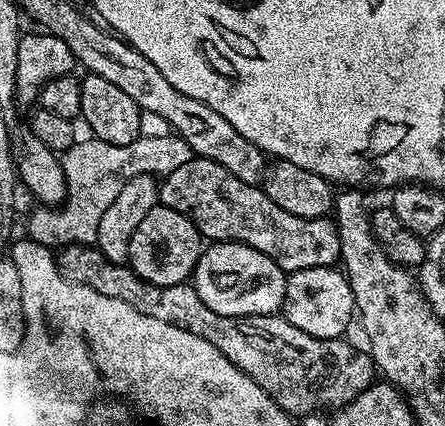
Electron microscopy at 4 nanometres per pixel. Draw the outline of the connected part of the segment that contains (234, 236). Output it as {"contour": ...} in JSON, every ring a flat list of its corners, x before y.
{"contour":[[193,155,178,171,167,174,160,185,159,204,170,207,194,223,201,238,209,242,241,241,262,251,285,274,310,267,332,267,340,258,340,231,328,217,306,219,282,211,274,199,264,194,259,184,251,185,226,171,222,163]]}

